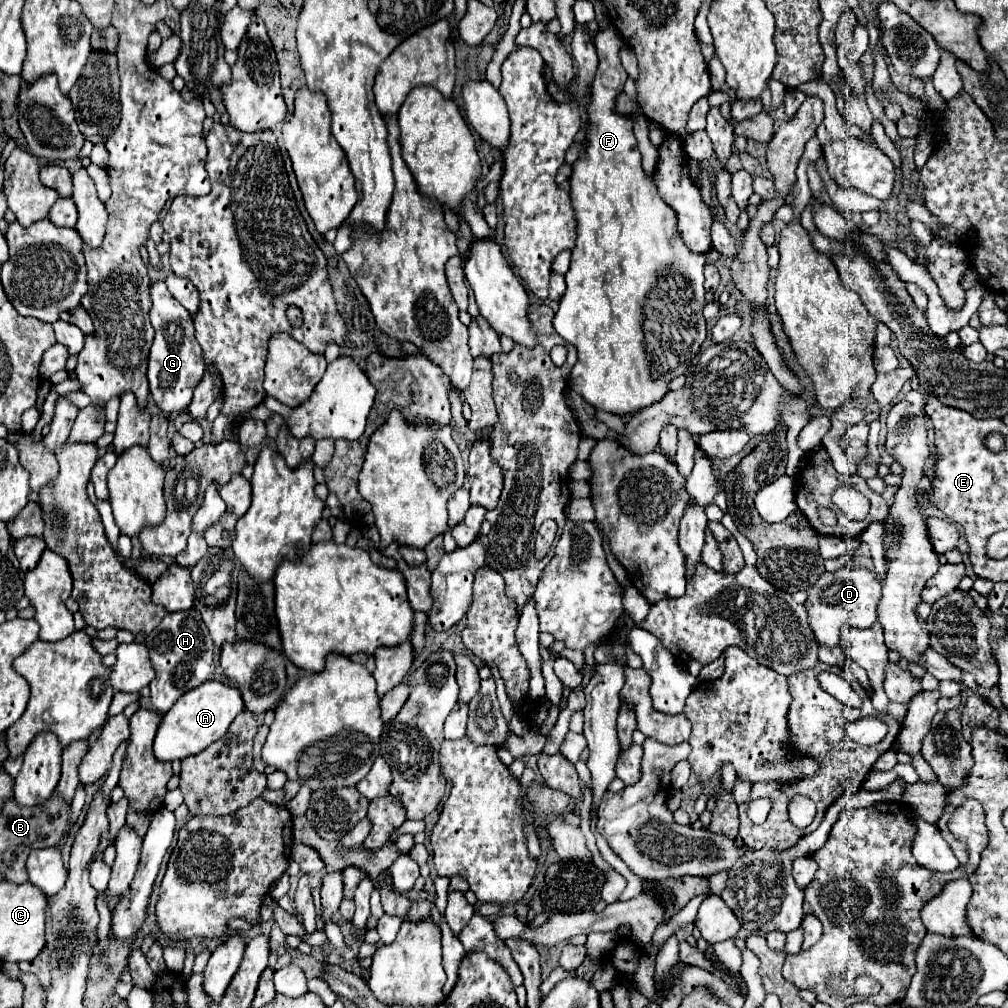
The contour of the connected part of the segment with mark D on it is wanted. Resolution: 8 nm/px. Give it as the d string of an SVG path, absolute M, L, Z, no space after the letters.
M845 565L843 569L835 571L835 573L823 573L819 577L819 581L807 589L807 615L809 615L809 625L815 633L815 637L821 641L821 645L827 647L835 647L839 645L841 639L841 629L845 625L853 625L857 629L867 629L869 625L873 625L877 621L875 615L875 607L881 595L881 581L877 579L877 575L873 571L869 571L867 567L855 567L849 569L849 565Z

